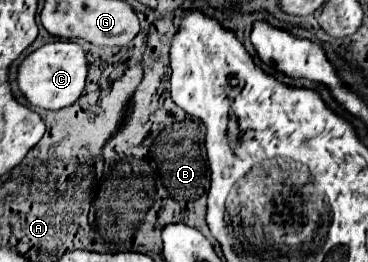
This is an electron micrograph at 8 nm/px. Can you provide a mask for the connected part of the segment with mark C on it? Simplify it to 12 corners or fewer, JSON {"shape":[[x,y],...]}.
{"shape":[[73,40],[49,42],[17,70],[39,108],[73,104],[87,78]]}

